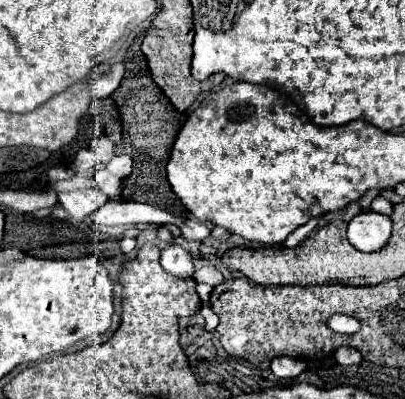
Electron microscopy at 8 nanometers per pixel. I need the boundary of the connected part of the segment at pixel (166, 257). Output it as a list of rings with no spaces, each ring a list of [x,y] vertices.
[[[171,244],[167,248],[161,250],[161,266],[165,268],[165,272],[177,276],[177,278],[193,278],[195,266],[193,266],[193,258],[187,250],[183,250],[177,244]]]

